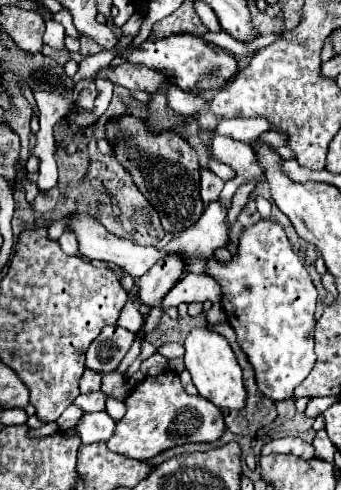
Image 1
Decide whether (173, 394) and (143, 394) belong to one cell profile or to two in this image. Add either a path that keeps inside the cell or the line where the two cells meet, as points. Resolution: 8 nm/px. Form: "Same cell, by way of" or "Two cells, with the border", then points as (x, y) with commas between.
Same cell, by way of (158, 390)

